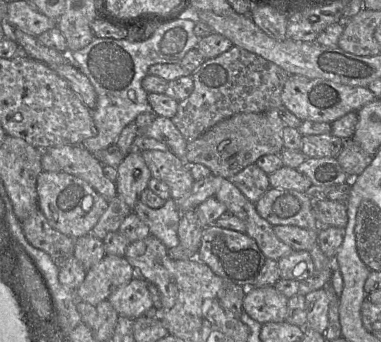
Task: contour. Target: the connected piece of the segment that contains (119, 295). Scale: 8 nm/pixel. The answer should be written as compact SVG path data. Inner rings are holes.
M137 275L108 297L119 316L135 320L144 316L153 307L148 283Z

